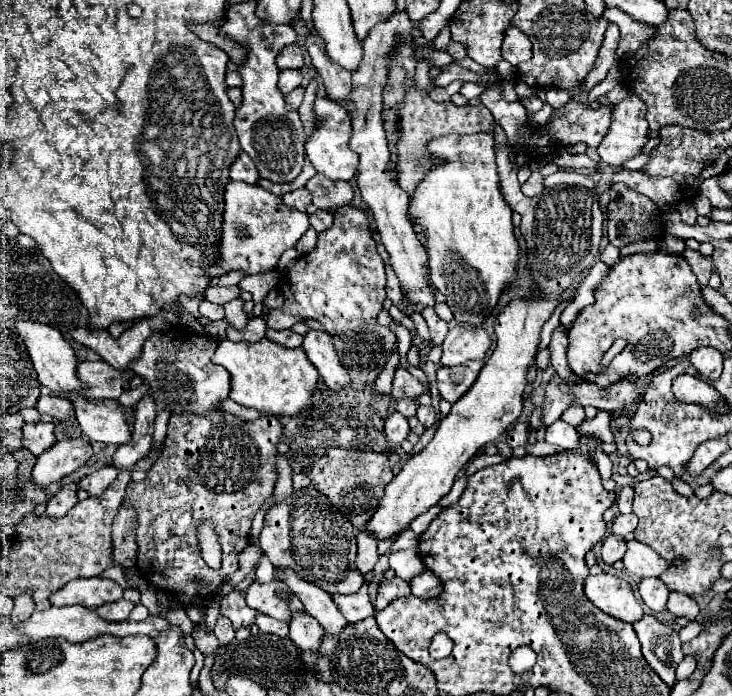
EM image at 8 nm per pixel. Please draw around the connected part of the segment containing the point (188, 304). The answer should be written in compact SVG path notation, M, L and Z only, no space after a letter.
M181 295L179 298L179 304L181 303L182 309L185 312L189 312L195 318L199 319L201 314L199 312L199 305L203 298L195 296L195 297L188 297L185 295Z

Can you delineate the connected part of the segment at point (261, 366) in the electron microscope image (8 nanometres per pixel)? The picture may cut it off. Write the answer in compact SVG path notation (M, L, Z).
M270 339L250 341L220 341L212 361L230 373L230 399L242 407L258 409L263 415L298 415L312 403L318 385L318 371L308 361L302 347L288 349Z

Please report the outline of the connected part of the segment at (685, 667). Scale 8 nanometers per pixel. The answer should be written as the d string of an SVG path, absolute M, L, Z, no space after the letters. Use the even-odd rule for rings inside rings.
M684 658L676 667L676 679L687 679L696 669L697 662L694 658Z

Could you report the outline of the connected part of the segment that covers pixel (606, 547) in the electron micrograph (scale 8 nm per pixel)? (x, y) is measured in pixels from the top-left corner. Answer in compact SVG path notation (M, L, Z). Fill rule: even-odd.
M608 535L602 543L602 559L606 565L614 565L616 561L620 561L626 553L626 541L624 537L618 535Z

